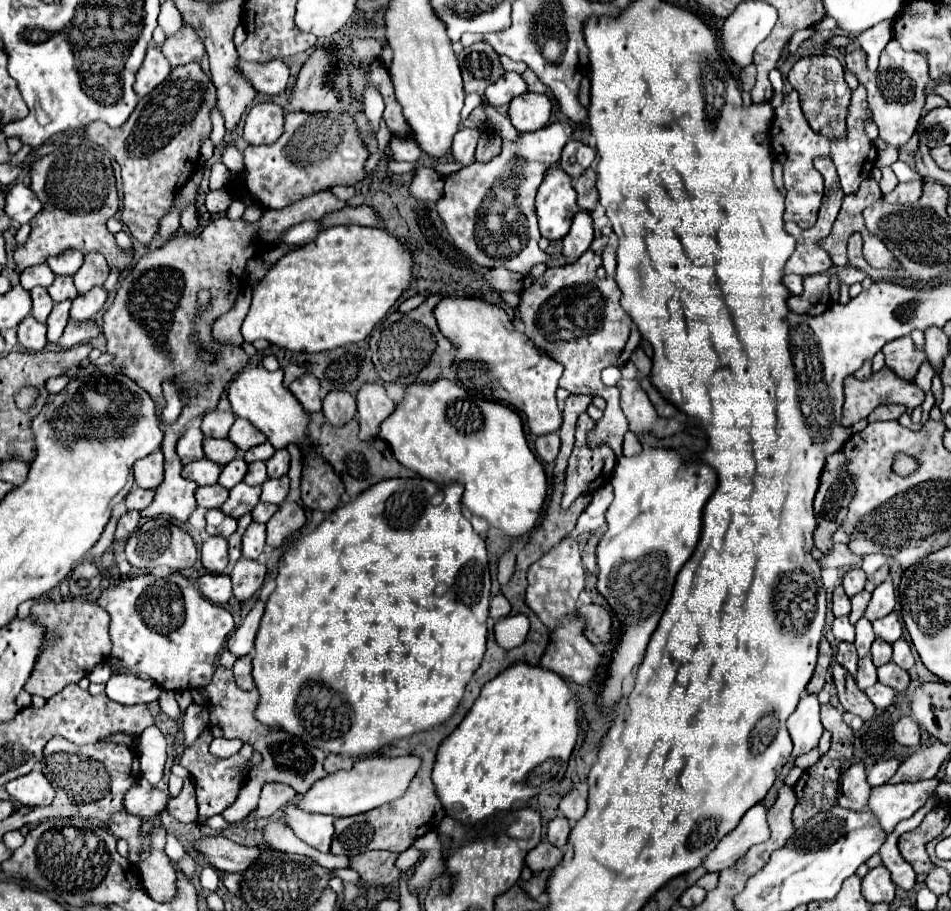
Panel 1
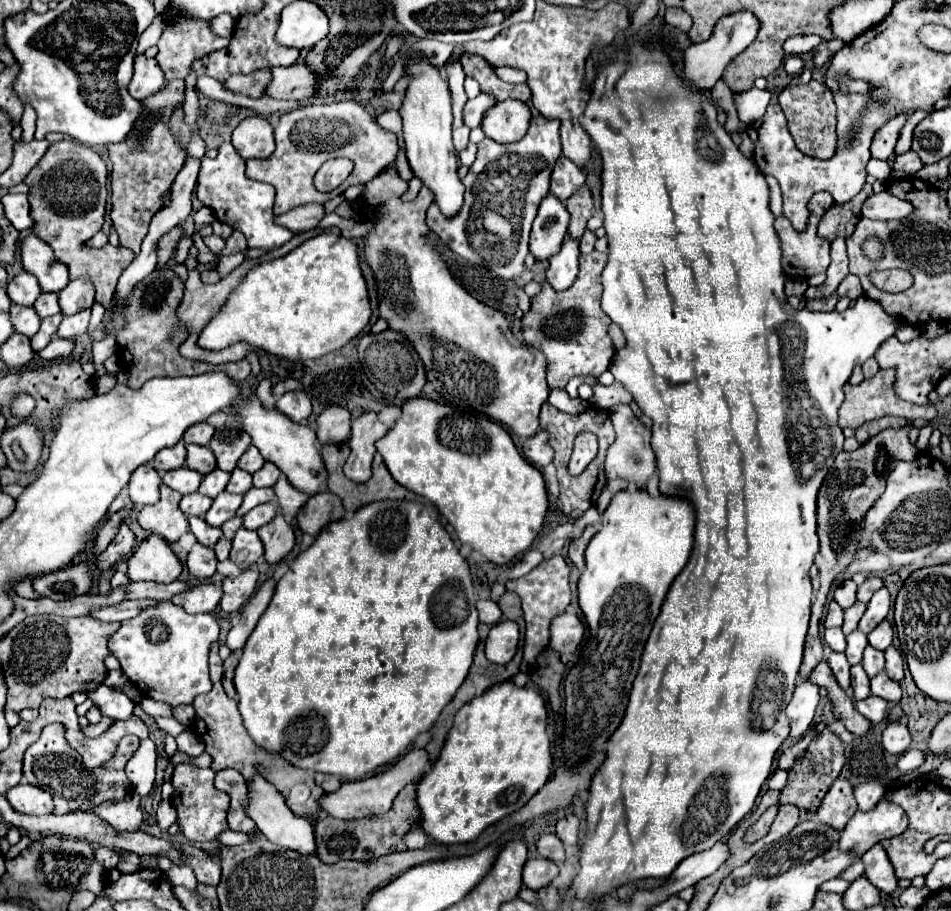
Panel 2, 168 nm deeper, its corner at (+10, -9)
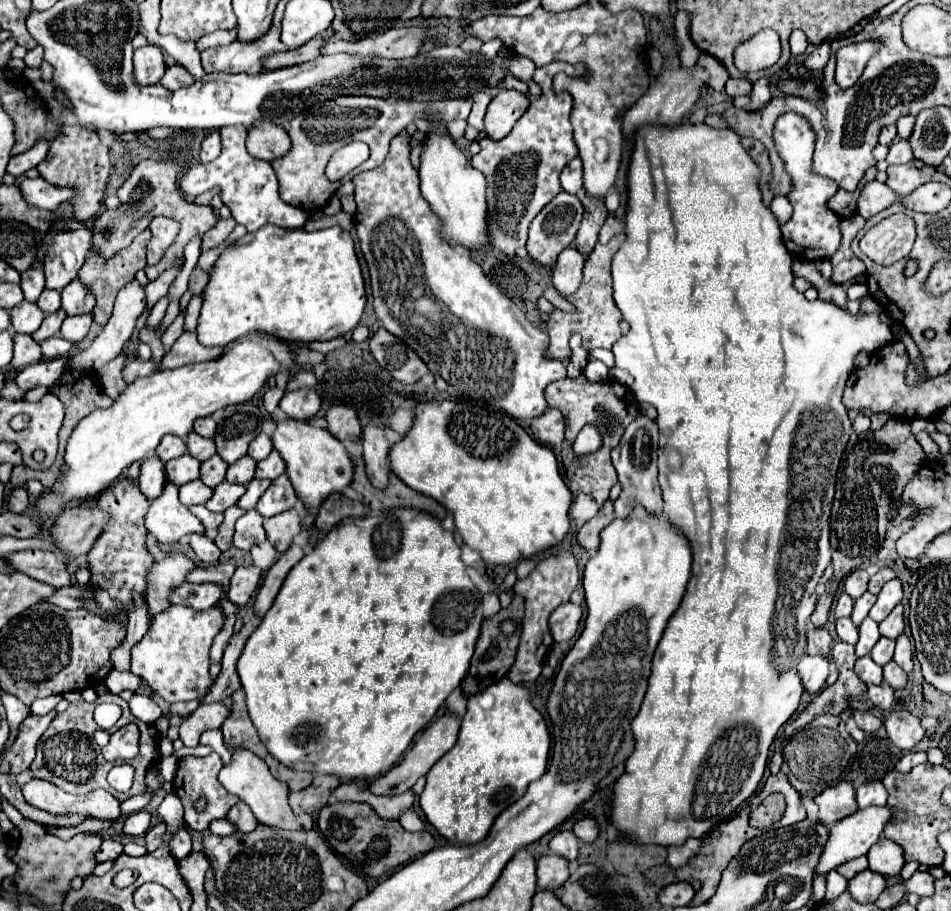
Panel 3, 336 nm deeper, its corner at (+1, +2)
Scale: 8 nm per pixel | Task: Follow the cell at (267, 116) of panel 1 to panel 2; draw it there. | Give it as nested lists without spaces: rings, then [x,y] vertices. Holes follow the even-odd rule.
[[[262,116],[244,118],[232,132],[232,144],[244,160],[268,158],[274,152],[274,132],[270,122]]]

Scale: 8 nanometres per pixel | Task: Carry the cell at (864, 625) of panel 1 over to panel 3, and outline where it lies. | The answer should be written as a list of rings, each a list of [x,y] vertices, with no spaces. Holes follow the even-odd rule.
[[[867,617],[867,619],[863,621],[863,625],[859,627],[859,641],[857,641],[857,645],[855,645],[857,657],[869,655],[871,649],[873,649],[873,645],[877,643],[879,637],[881,637],[881,635],[879,635],[877,623],[875,623],[871,617]]]

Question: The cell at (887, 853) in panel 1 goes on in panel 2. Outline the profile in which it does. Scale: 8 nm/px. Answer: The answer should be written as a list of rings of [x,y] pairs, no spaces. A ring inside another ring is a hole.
[[[876,844],[874,848],[870,848],[864,856],[862,862],[866,866],[864,876],[882,892],[892,894],[898,888],[898,878],[894,874],[894,868],[884,852],[884,848],[880,848],[880,844]]]

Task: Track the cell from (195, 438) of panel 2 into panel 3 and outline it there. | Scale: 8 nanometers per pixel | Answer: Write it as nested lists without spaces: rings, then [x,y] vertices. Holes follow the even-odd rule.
[[[203,417],[203,419],[197,421],[197,425],[195,425],[195,433],[199,433],[201,437],[213,437],[215,427],[217,427],[217,423],[213,421],[213,417]]]

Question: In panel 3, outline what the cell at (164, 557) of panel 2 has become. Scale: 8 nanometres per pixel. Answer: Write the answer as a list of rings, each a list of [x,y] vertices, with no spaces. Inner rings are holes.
[[[167,553],[163,561],[153,563],[153,567],[147,573],[145,589],[145,599],[149,601],[151,609],[149,619],[153,619],[153,613],[159,613],[161,609],[169,607],[169,589],[181,585],[185,581],[185,573],[189,573],[191,569],[195,569],[195,563],[183,553]]]

